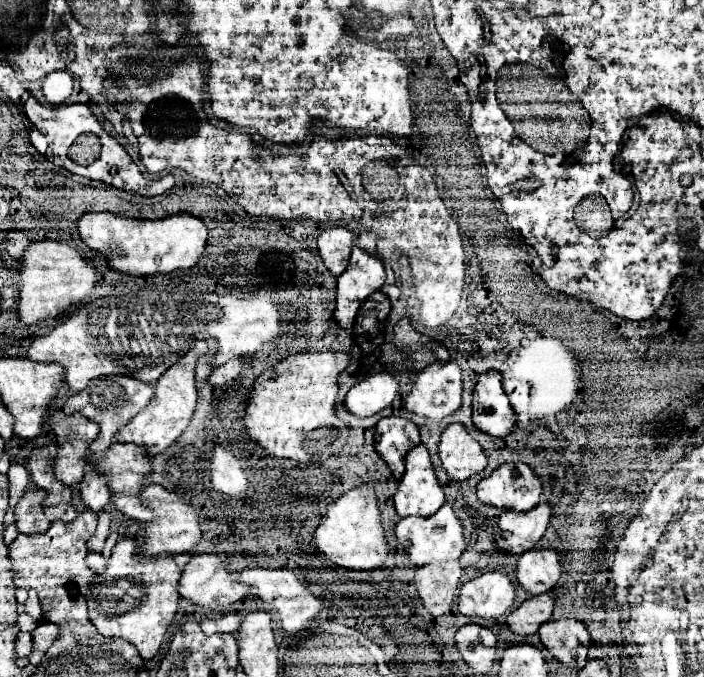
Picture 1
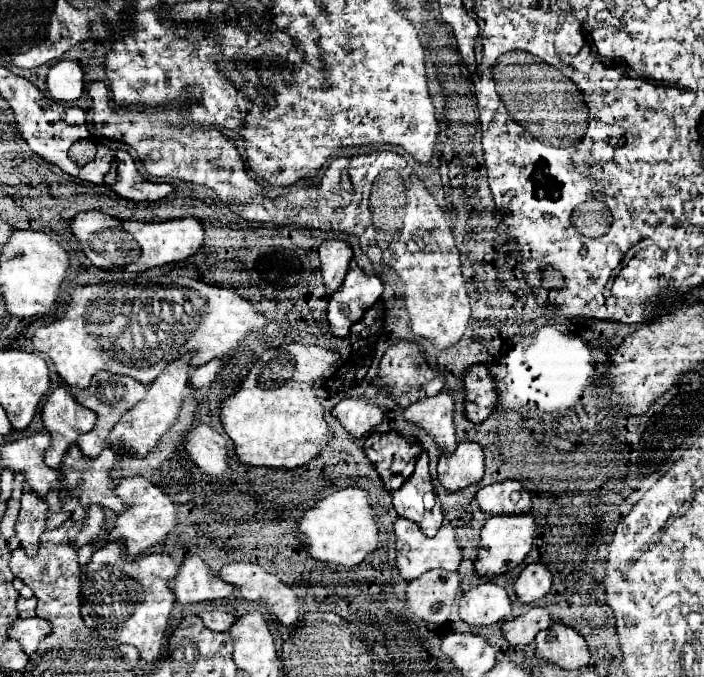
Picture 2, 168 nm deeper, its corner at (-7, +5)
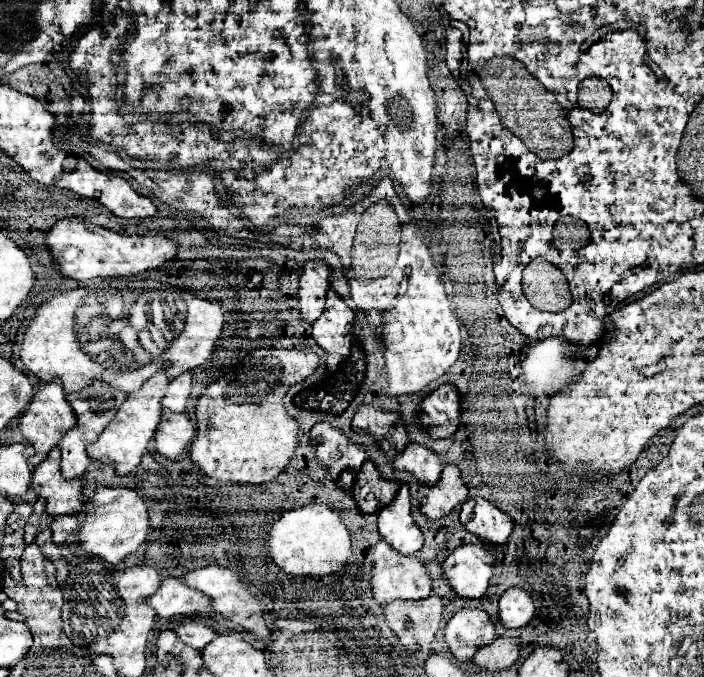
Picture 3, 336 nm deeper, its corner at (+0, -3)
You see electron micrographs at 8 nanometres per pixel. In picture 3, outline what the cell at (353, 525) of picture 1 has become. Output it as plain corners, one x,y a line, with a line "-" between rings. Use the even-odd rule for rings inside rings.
298,504
278,520
272,522
266,538
270,562
276,564
282,572
296,578
318,578
336,574
342,570
342,564
350,558
350,532
340,520
340,512
330,510
326,504

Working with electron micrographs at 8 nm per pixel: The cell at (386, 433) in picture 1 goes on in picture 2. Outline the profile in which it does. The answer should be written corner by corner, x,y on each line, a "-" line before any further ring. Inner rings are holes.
395,430
383,434
371,432
365,444
365,452
369,460
375,464
387,490
397,490
405,484
405,480
411,476
415,468
417,456
423,452
417,440
407,440

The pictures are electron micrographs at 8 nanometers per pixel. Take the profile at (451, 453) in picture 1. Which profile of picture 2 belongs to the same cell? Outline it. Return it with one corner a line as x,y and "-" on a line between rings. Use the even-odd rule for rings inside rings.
463,440
457,444
455,452
439,456
437,476
445,488
455,492
457,488
477,484
483,478
483,470
485,470
485,454
481,444

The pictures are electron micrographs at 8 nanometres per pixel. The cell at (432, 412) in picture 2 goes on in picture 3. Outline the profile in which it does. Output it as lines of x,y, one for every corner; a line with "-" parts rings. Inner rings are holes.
408,444
402,456
394,458
394,470
410,472
418,484
432,486
442,472
442,462
432,450
420,444

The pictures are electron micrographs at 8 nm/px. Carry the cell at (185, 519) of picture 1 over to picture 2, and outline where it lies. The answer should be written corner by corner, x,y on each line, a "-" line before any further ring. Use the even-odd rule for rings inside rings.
143,476
123,478
117,484
117,496
121,496
121,500
125,500
125,504
129,506
129,510
121,512
115,520
115,526
121,532
121,540
125,542
125,552
129,556
143,554
147,548
155,546
159,540
169,536
177,528
177,506
165,492
161,492
147,478

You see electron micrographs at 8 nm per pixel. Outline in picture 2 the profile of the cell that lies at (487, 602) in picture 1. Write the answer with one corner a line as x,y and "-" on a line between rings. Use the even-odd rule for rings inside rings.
481,582
467,590
459,602
459,616
471,626
489,626
511,614
511,598
497,582

